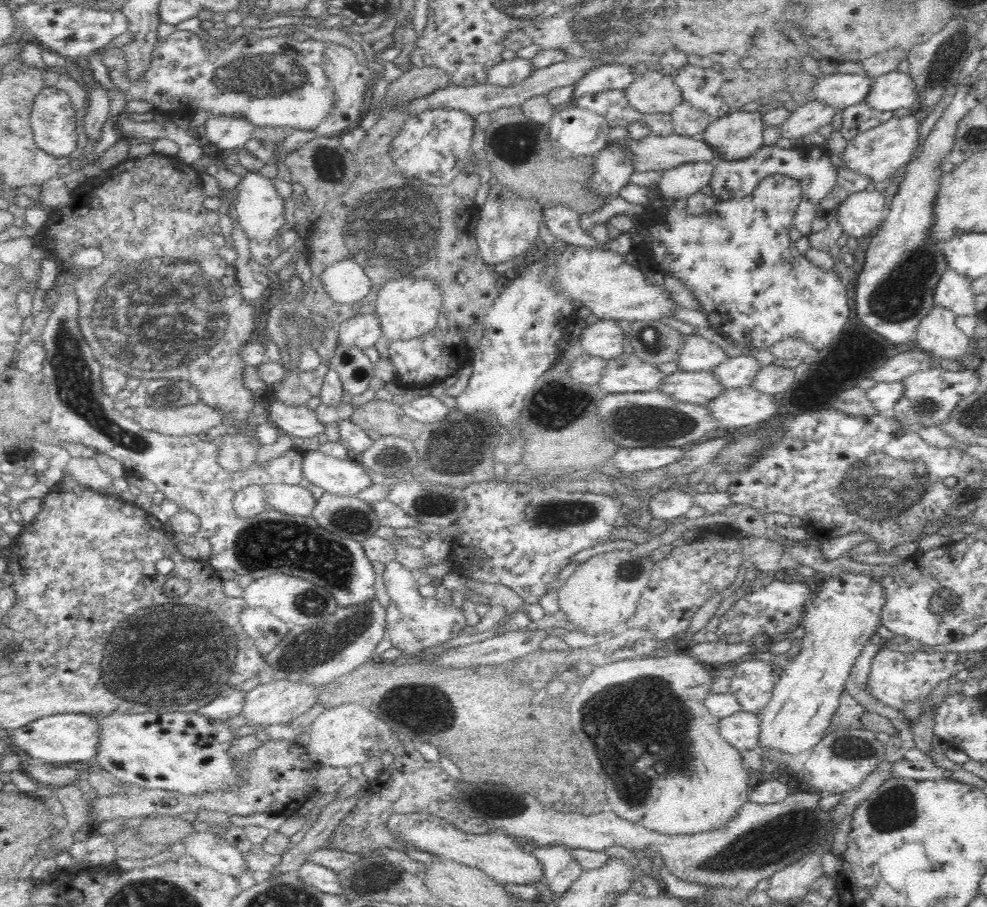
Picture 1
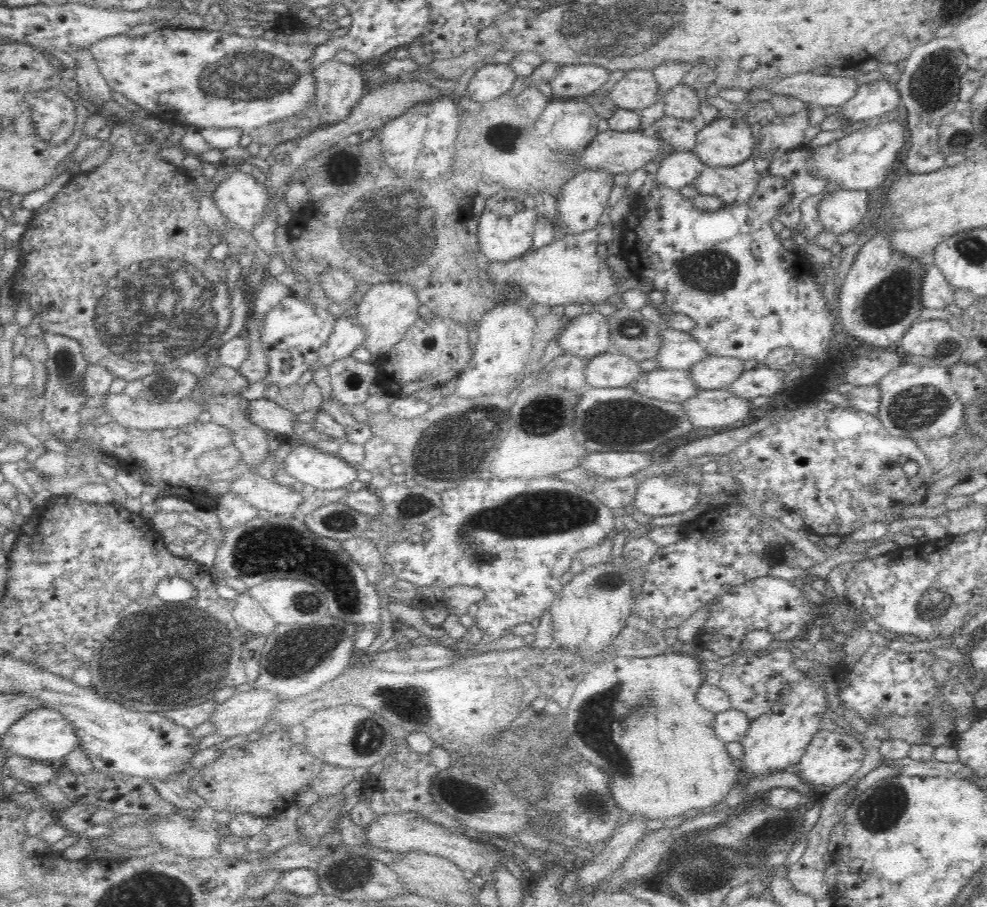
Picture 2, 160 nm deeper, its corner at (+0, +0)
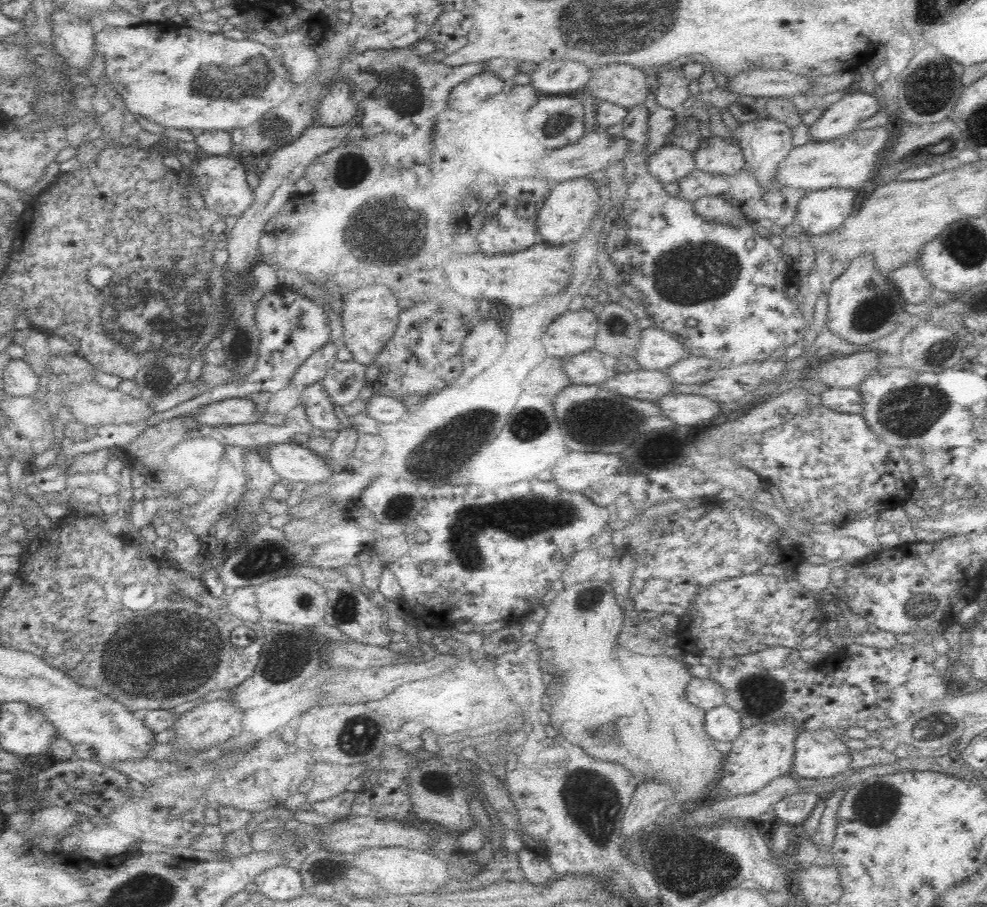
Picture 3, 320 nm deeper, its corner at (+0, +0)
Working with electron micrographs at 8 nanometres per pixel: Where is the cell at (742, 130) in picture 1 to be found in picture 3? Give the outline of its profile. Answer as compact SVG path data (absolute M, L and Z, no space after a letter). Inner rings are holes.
M709 127L702 134L693 155L695 168L714 176L734 176L745 165L739 140L716 127Z

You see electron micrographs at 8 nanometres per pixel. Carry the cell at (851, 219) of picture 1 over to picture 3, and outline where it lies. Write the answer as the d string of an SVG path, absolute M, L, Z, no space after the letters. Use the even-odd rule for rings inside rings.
M836 187L808 191L798 201L794 230L810 235L832 232L856 210L860 193Z

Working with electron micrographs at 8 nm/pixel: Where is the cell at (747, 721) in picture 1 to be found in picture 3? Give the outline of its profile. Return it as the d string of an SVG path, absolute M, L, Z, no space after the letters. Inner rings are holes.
M727 703L705 711L704 726L707 733L720 742L736 740L744 729L740 715Z

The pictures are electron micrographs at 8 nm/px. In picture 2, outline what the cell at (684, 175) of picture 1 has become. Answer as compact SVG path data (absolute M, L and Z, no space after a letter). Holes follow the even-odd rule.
M674 151L661 160L657 183L677 190L692 186L705 167L693 151Z

